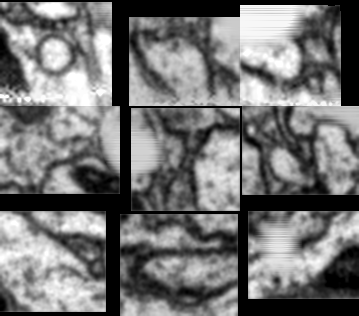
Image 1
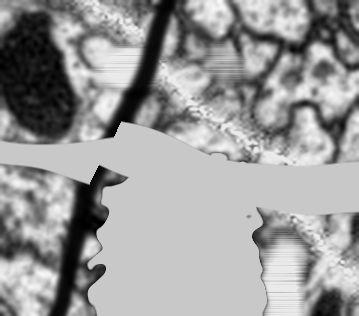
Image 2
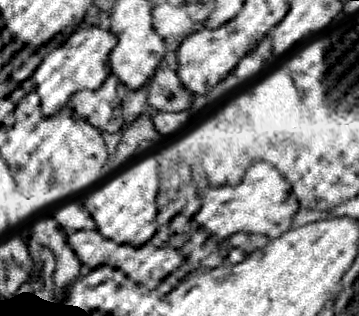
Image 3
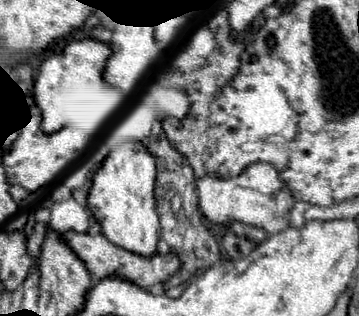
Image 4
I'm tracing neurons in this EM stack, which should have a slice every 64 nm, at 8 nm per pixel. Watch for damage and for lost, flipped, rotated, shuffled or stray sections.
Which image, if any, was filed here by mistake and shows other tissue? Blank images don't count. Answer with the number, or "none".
none

